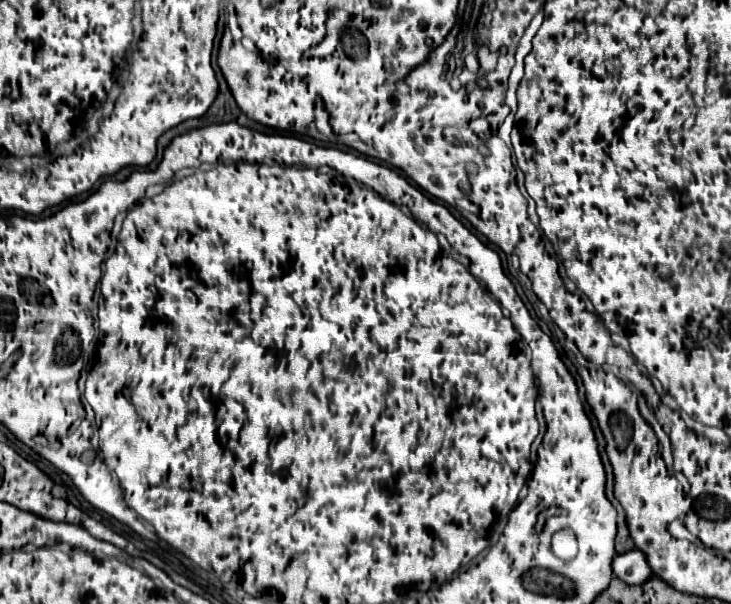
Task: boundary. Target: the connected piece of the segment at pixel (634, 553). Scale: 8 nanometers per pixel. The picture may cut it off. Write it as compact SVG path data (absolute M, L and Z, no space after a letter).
M629 550L613 558L613 574L627 584L641 584L645 578L651 578L653 572L645 562L645 554L639 550Z

